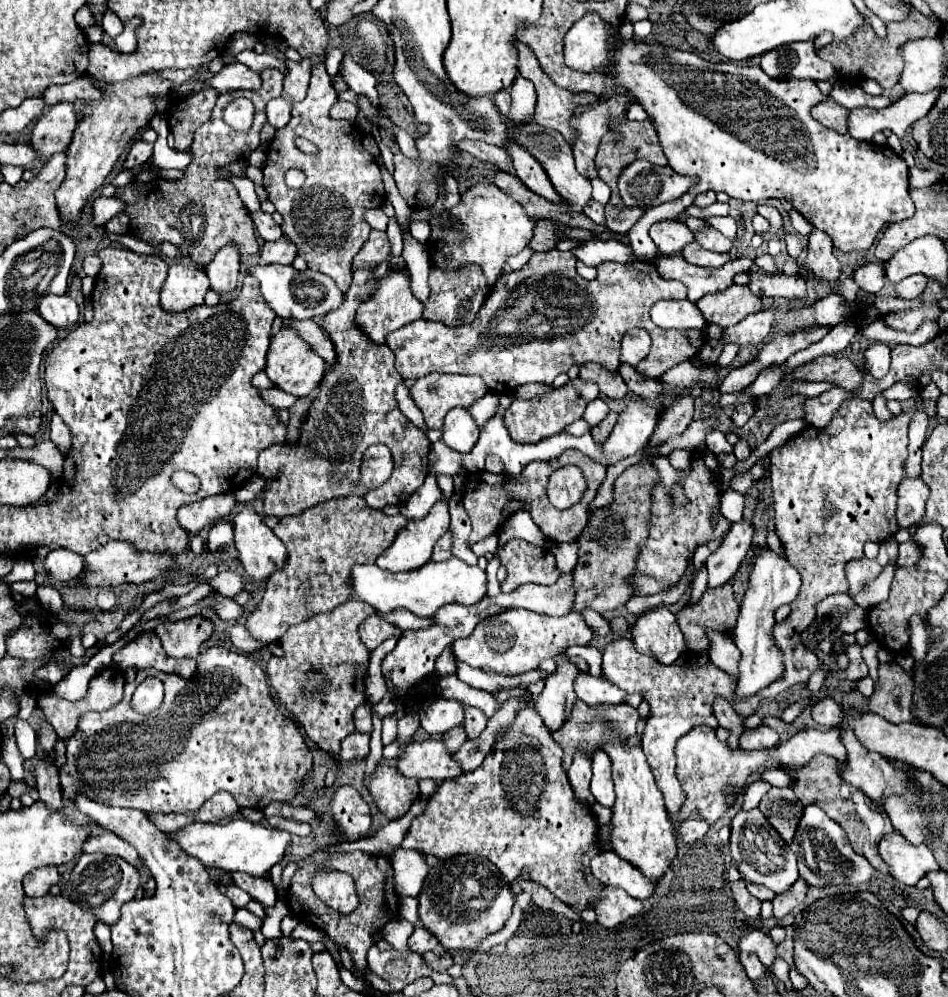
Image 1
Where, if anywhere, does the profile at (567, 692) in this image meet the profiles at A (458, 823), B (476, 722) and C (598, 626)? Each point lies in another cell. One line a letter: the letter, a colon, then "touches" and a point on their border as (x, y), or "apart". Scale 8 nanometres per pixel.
A: touches (541, 717)
B: apart
C: apart

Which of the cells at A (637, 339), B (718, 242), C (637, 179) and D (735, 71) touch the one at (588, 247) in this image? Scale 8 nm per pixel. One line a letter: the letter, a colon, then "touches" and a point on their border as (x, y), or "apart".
A: apart
B: apart
C: apart
D: touches (632, 250)

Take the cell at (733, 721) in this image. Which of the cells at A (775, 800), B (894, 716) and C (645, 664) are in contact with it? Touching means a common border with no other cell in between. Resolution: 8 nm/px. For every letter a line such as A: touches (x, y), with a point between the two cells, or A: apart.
A: apart
B: apart
C: touches (713, 708)

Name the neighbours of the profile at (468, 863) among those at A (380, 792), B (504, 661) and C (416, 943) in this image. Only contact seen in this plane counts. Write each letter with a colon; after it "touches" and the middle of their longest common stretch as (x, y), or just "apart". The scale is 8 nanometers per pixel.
A: apart
B: apart
C: touches (430, 934)

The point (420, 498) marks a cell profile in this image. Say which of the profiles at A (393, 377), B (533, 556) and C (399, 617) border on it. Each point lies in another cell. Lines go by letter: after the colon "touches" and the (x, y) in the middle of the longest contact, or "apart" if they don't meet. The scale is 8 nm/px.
A: touches (415, 490)
B: apart
C: apart

